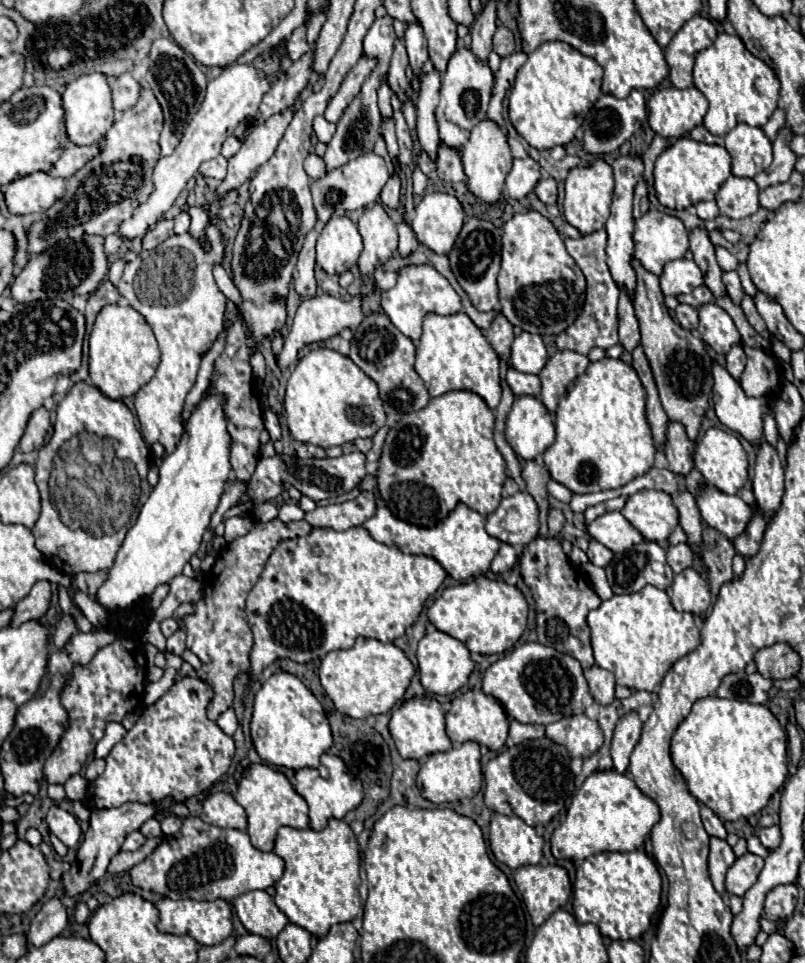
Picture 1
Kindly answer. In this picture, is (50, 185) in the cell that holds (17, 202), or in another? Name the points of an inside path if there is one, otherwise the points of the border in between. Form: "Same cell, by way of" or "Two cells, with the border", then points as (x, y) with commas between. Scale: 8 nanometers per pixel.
Same cell, by way of (34, 192)

